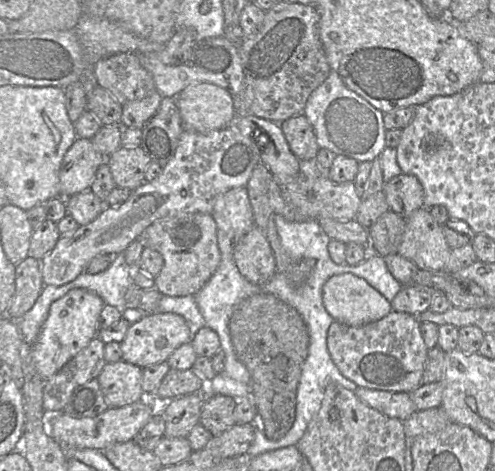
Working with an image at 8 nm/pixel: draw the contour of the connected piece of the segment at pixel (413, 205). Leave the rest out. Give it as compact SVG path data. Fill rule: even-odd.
M401 173L383 184L389 209L405 219L424 207L424 189L415 175Z

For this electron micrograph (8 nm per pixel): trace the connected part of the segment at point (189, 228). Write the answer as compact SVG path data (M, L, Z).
M185 213L157 220L137 240L143 247L154 249L162 255L164 264L154 277L155 289L162 295L172 297L194 296L198 293L216 271L222 257L212 214Z

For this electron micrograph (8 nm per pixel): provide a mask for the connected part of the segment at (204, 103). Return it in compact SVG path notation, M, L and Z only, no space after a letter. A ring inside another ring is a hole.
M207 82L184 88L176 103L184 128L202 134L227 128L236 116L230 92Z

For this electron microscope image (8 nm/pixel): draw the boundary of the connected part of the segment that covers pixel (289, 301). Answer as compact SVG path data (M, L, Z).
M276 214L276 215L274 215L274 222L275 222L275 226L276 226L276 230L277 230L277 234L279 236L280 242L281 242L283 248L285 249L285 251L287 252L287 254L292 259L301 259L304 257L314 258L316 260L316 264L313 268L313 271L310 275L310 277L308 278L308 280L300 287L292 286L289 283L287 277L279 271L277 271L265 283L255 284L255 285L260 285L261 292L254 294L254 295L244 299L243 301L241 301L234 308L233 313L231 315L231 318L230 318L230 321L229 321L229 331L230 331L231 341L232 341L233 347L234 347L234 351L236 353L238 360L240 362L242 362L245 365L245 367L247 368L247 370L249 371L249 374L251 377L251 383L250 383L251 399L256 406L258 418L259 418L260 422L262 423L264 433L265 433L266 437L270 440L278 440L281 437L283 437L286 434L286 432L291 428L291 426L294 422L294 419L295 419L297 387L298 387L299 379L301 376L302 366L303 366L305 359L307 358L308 351L309 351L309 345L310 345L310 334L309 334L309 329L308 329L307 323L303 318L304 315L312 314L312 318L314 318L314 322L317 322L317 325L325 325L324 329L323 329L325 339L327 339L327 332L328 332L329 326L334 321L332 316L327 312L327 310L325 309L325 307L323 305L322 290L323 290L323 286L326 283L326 281L333 275L342 274L342 273L352 273L358 277L365 279L372 287L374 287L377 291L379 291L388 300L389 303L391 303L393 298L396 296L396 294L402 288L402 284L388 270L384 257L380 256L379 254L377 254L373 251L369 251L368 256L361 263L356 264L356 265L349 265L346 262L343 262L340 264L335 263L331 259L331 257L329 255L329 251L328 251L328 243L330 241L330 237L324 232L324 230L319 225L317 220L310 219L310 220L301 221L301 222L293 222L293 221L286 220L283 216L281 216L279 214Z

